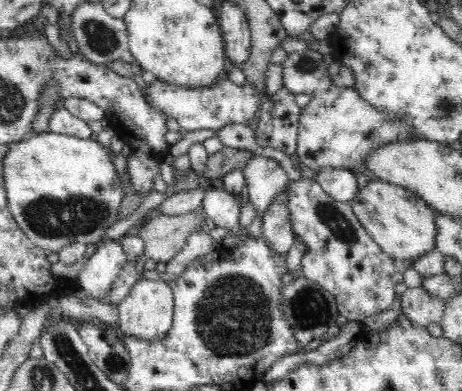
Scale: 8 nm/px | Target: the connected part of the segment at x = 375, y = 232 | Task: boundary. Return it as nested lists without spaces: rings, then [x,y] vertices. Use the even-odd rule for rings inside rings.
[[[379,179],[361,188],[351,204],[353,213],[385,256],[408,267],[413,266],[419,257],[437,249],[436,214],[413,192]]]

